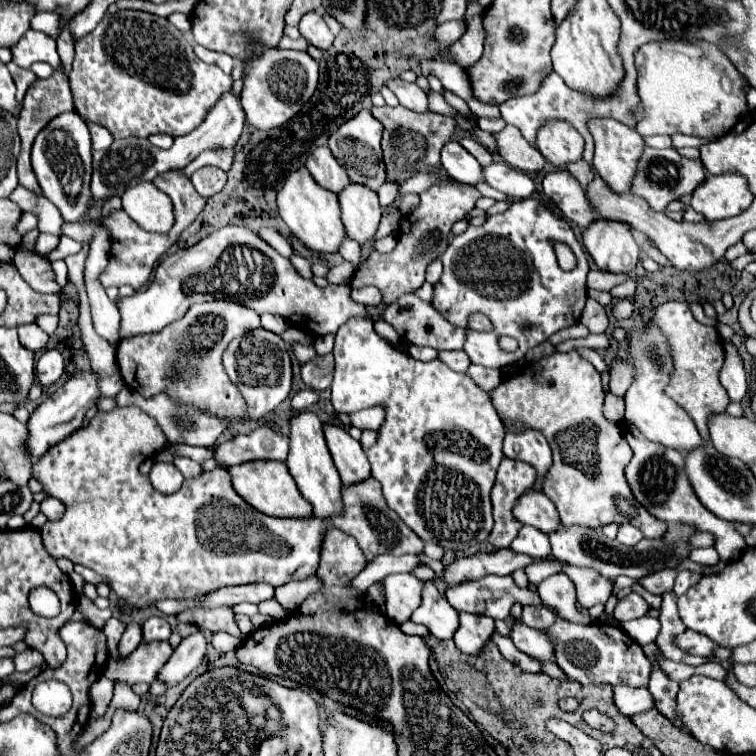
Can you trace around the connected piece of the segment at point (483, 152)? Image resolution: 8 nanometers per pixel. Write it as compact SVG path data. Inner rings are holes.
M466 136L466 138L462 138L460 140L460 144L482 164L482 166L490 166L490 164L494 164L494 156L482 146L482 144L478 144L476 140L472 140L470 136ZM492 156L492 158L490 158Z

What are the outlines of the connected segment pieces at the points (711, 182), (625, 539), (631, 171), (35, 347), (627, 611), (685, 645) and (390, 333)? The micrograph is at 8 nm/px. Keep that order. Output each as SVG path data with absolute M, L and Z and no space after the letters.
M708 174L708 180L692 194L690 206L702 214L708 224L712 224L714 220L738 216L752 204L752 200L754 196L748 192L748 184L744 184L742 176Z
M622 524L618 530L618 536L616 536L616 540L620 540L620 544L624 544L624 546L634 546L642 538L644 538L644 534L632 524Z
M592 120L592 124L588 126L592 128L592 136L596 140L596 152L592 162L600 178L606 180L614 192L628 192L638 172L638 162L646 148L644 138L638 132L632 132L628 126L620 124L618 120Z
M24 324L22 328L18 328L18 338L20 344L32 352L40 352L48 342L48 334L42 332L36 324Z
M630 592L626 598L622 598L618 604L616 604L616 610L614 610L614 618L618 622L628 622L628 620L634 620L634 618L640 618L640 616L646 616L650 610L650 606L646 604L646 600L642 596L638 596L636 592Z
M686 630L684 634L680 634L676 644L686 652L705 658L713 656L714 648L716 648L714 640L710 640L708 636L700 634L700 632L694 632L694 630Z
M383 319L374 322L373 326L376 333L383 339L385 339L387 342L390 342L390 344L394 346L399 344L400 336L394 330L394 328L392 328L392 326L390 326Z

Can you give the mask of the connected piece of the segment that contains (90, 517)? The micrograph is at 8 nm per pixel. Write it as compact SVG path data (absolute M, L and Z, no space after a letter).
M124 406L94 416L88 426L78 428L60 444L48 448L34 464L34 478L44 484L50 496L66 504L62 518L46 522L40 530L48 554L68 558L74 564L106 576L110 588L134 606L150 606L166 598L194 598L214 592L216 588L252 582L282 586L310 576L310 564L320 562L320 536L324 536L328 522L316 516L308 520L280 520L256 512L232 490L232 478L222 468L184 480L180 490L170 496L160 494L152 488L150 478L140 474L138 466L167 442L152 416L138 406Z

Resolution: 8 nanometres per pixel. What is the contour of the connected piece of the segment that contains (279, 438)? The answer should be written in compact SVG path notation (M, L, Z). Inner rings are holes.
M266 426L252 430L250 434L238 434L216 446L216 460L226 462L228 466L244 464L252 460L278 460L286 462L288 458L288 434L274 432Z

